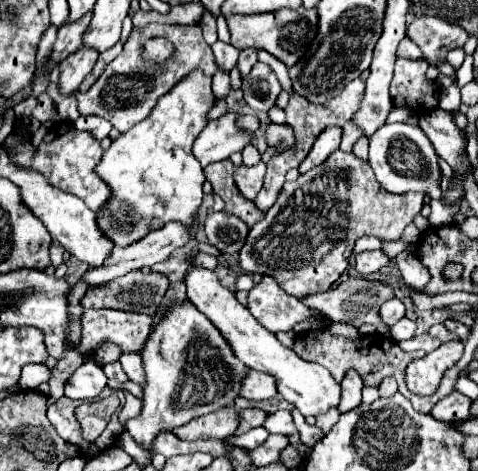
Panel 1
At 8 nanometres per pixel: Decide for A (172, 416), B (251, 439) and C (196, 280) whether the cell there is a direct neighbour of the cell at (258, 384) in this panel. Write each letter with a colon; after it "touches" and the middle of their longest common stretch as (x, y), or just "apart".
A: touches (243, 382)
B: apart
C: touches (269, 375)

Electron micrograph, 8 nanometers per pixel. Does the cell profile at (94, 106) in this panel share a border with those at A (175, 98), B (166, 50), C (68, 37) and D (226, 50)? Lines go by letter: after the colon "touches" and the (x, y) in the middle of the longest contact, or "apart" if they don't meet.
A: touches (165, 94)
B: touches (150, 60)
C: apart
D: touches (213, 56)

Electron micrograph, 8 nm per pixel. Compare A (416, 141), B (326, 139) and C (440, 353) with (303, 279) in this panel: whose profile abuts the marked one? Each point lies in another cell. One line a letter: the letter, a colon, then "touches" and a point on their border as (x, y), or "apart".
A: touches (387, 189)
B: touches (320, 163)
C: apart

